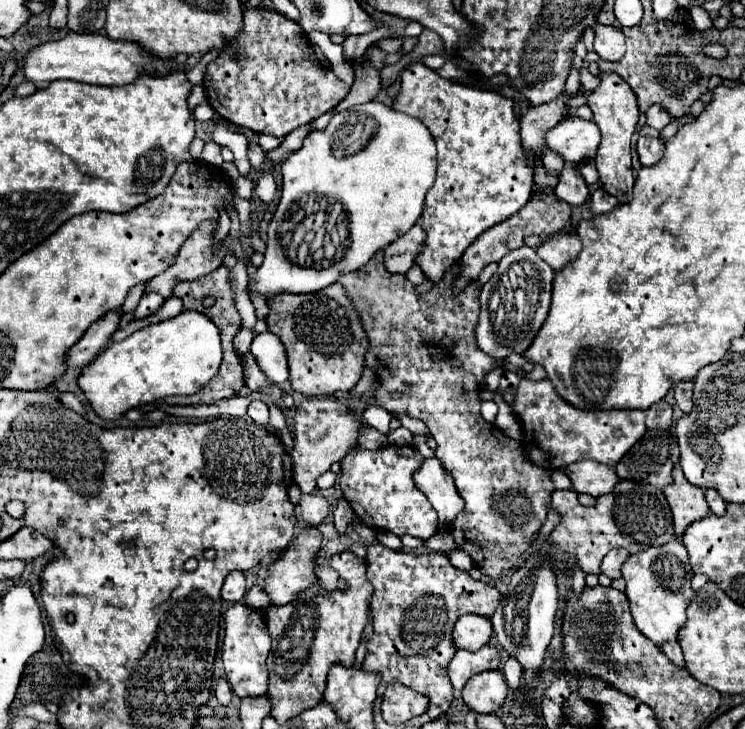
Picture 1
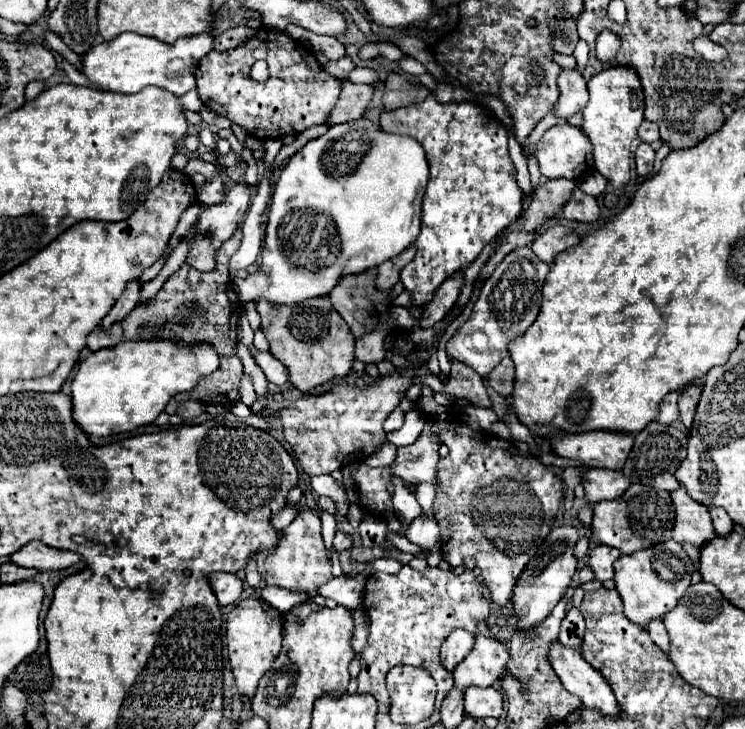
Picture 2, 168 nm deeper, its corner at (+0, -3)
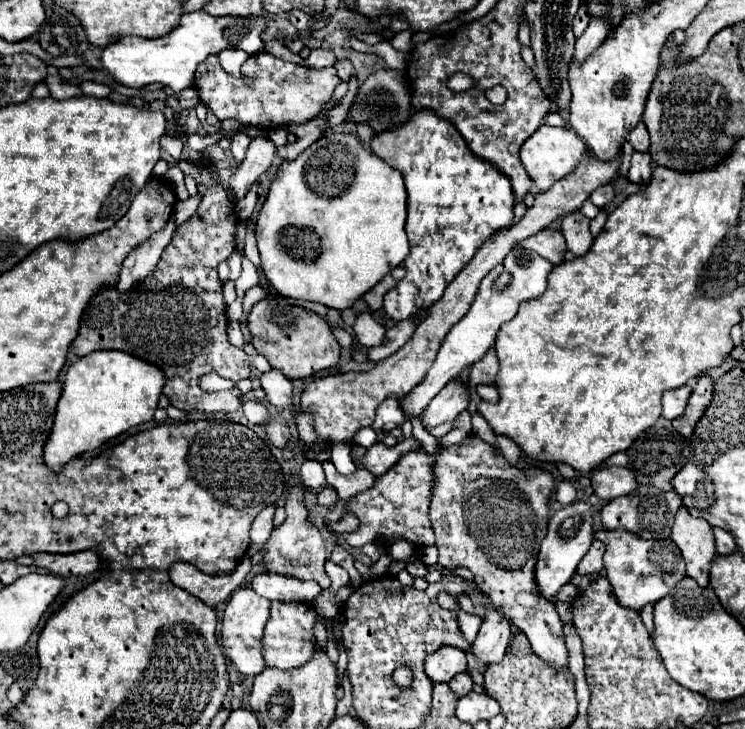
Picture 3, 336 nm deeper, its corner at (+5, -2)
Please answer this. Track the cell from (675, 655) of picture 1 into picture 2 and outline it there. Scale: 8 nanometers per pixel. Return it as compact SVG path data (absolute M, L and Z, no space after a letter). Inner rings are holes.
M651 621L651 625L647 625L647 631L649 631L651 639L667 653L669 651L669 635L665 631L663 621Z

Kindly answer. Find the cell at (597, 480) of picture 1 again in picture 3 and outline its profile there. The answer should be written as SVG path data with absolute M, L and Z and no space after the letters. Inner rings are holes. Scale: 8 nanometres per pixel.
M612 466L612 468L600 468L594 470L592 476L592 488L594 494L602 500L614 500L618 496L630 494L636 490L636 478L628 468L620 468L620 466Z

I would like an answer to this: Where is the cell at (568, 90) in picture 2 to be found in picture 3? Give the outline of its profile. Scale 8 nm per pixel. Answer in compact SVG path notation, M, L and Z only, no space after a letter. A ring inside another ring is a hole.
M592 18L584 34L576 40L576 52L574 52L574 62L582 64L592 52L598 50L602 40L606 38L606 20Z

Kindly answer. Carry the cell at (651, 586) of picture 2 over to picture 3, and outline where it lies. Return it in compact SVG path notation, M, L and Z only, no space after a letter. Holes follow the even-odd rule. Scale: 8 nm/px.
M606 530L596 532L596 538L606 544L604 554L606 576L614 588L618 602L624 608L640 612L646 604L656 604L686 576L686 564L682 560L682 554L678 552L678 546L670 538L642 540L632 532L606 532Z

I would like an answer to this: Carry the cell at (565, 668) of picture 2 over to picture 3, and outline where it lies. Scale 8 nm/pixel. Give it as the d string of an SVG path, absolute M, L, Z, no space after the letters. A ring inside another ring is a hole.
M480 438L462 440L456 446L440 450L434 466L434 486L430 498L430 522L436 534L436 546L440 550L438 564L446 570L458 566L468 568L476 576L476 586L490 596L494 610L502 612L514 626L518 626L532 644L532 650L556 672L568 668L568 650L564 644L562 622L552 602L538 596L534 588L534 560L538 556L538 544L546 536L550 518L550 494L556 482L548 470L530 466L522 460L520 466L508 464L504 454L486 444Z

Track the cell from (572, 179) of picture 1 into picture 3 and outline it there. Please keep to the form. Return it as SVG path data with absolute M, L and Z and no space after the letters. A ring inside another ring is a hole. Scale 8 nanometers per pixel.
M582 212L568 214L562 220L562 234L566 236L566 246L576 256L586 254L588 248L590 248L590 244L592 244L592 236L590 236L588 226L590 226L590 220Z

